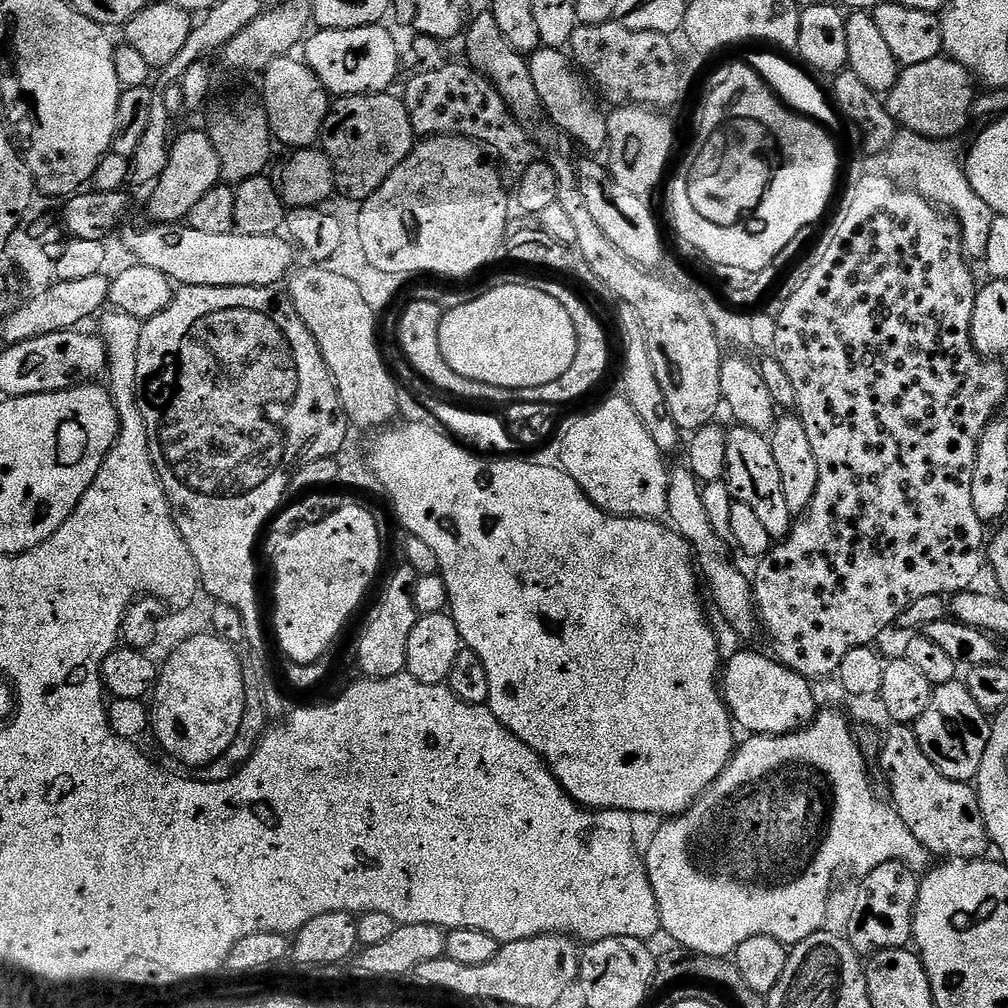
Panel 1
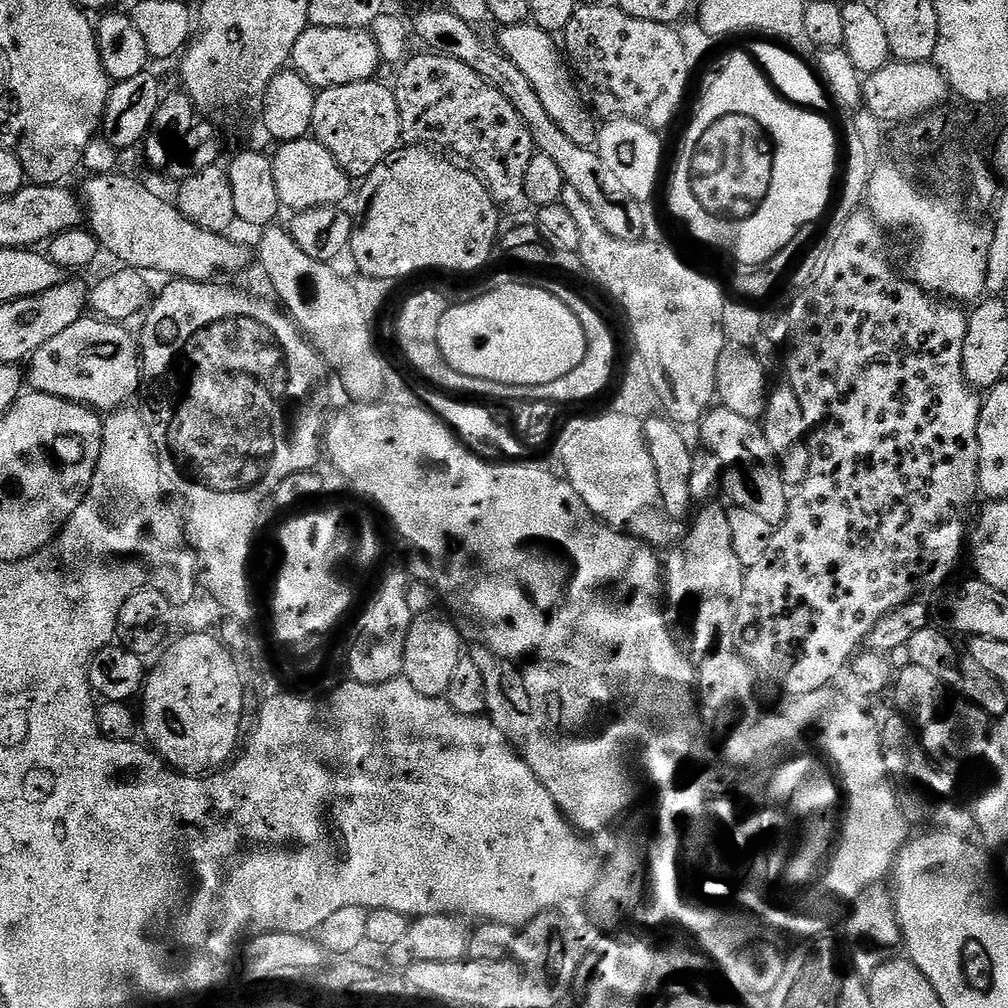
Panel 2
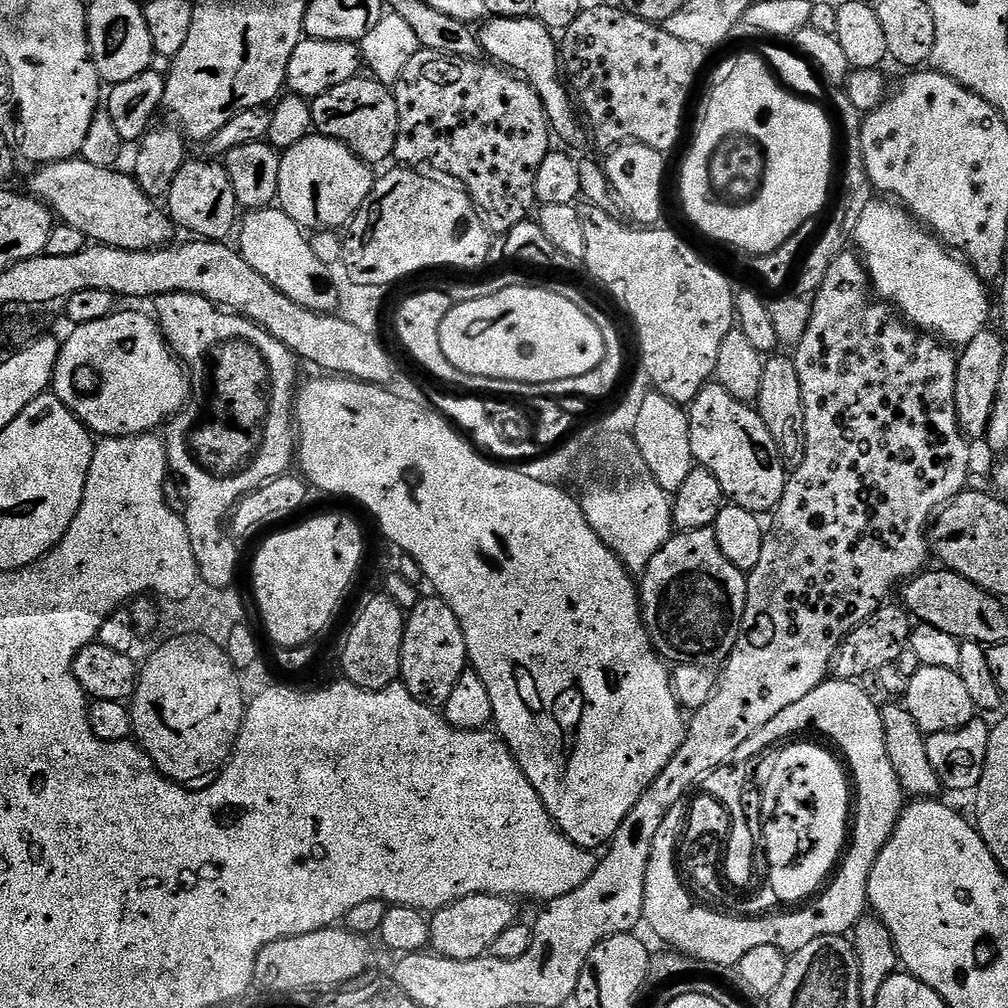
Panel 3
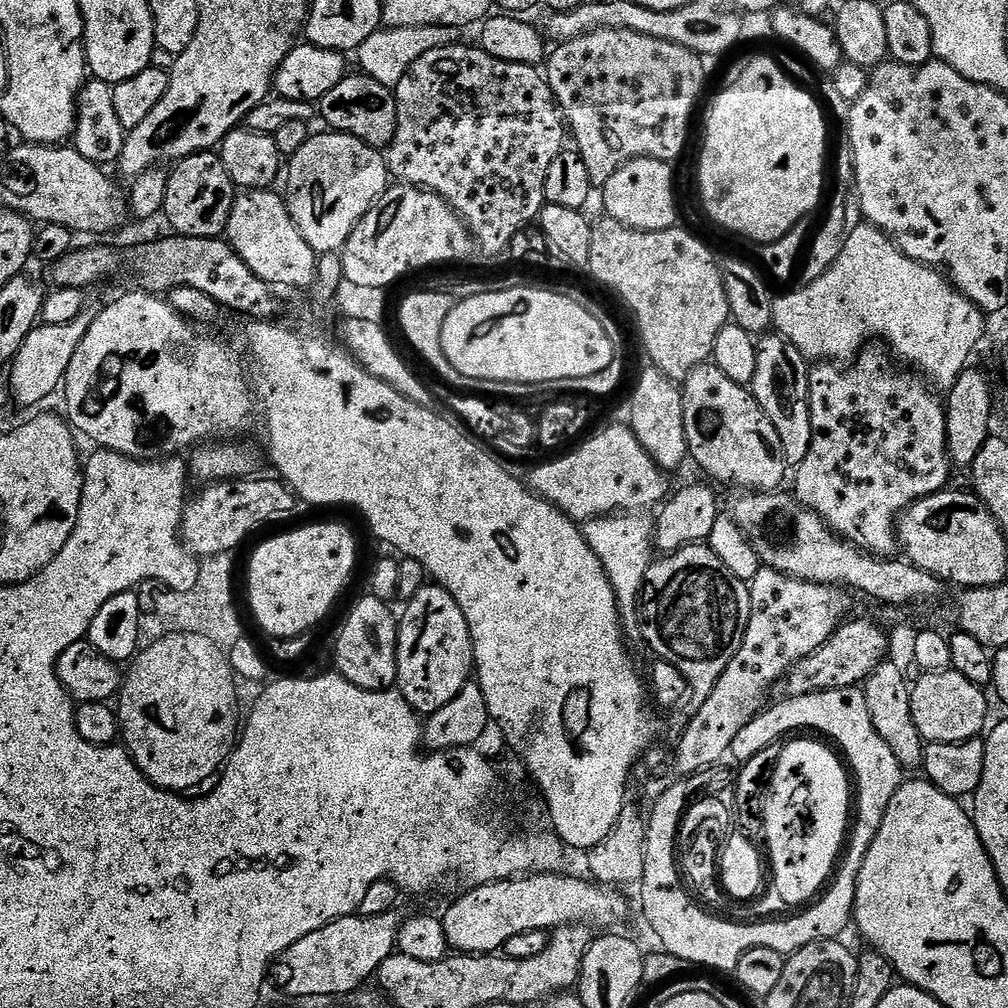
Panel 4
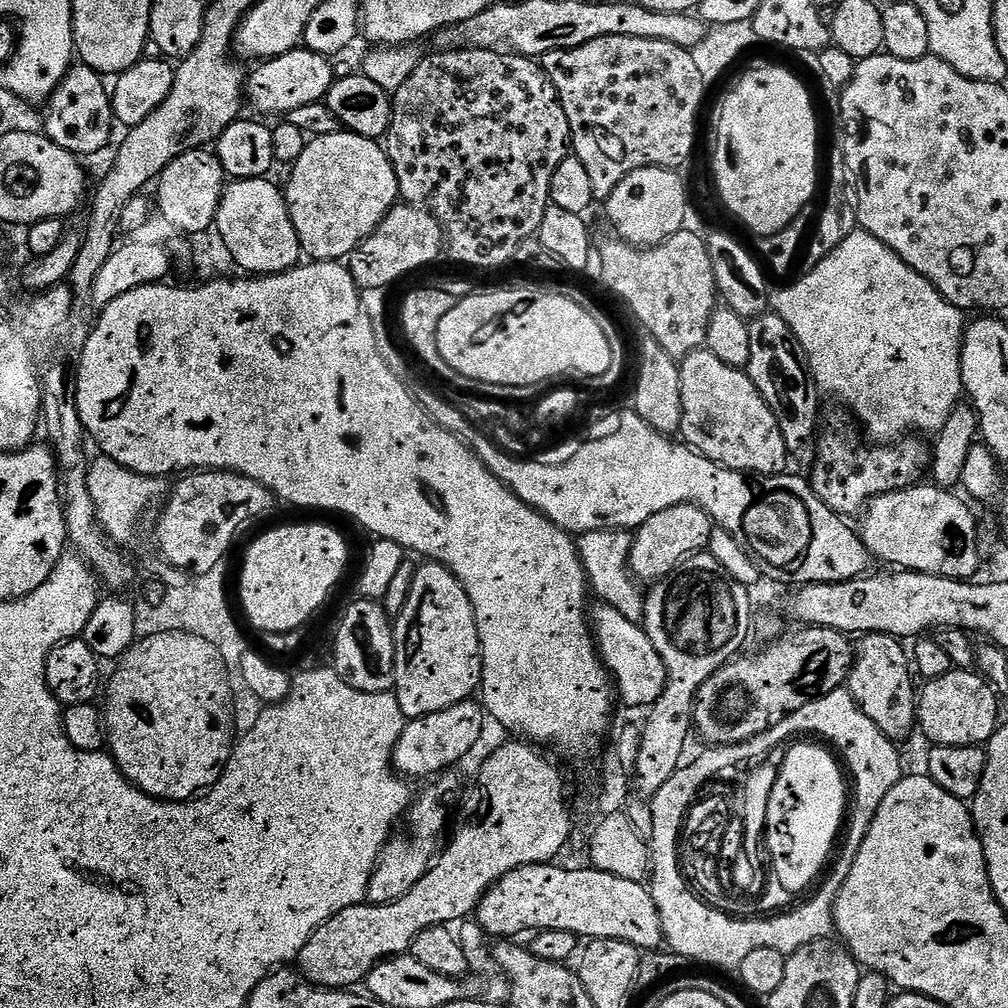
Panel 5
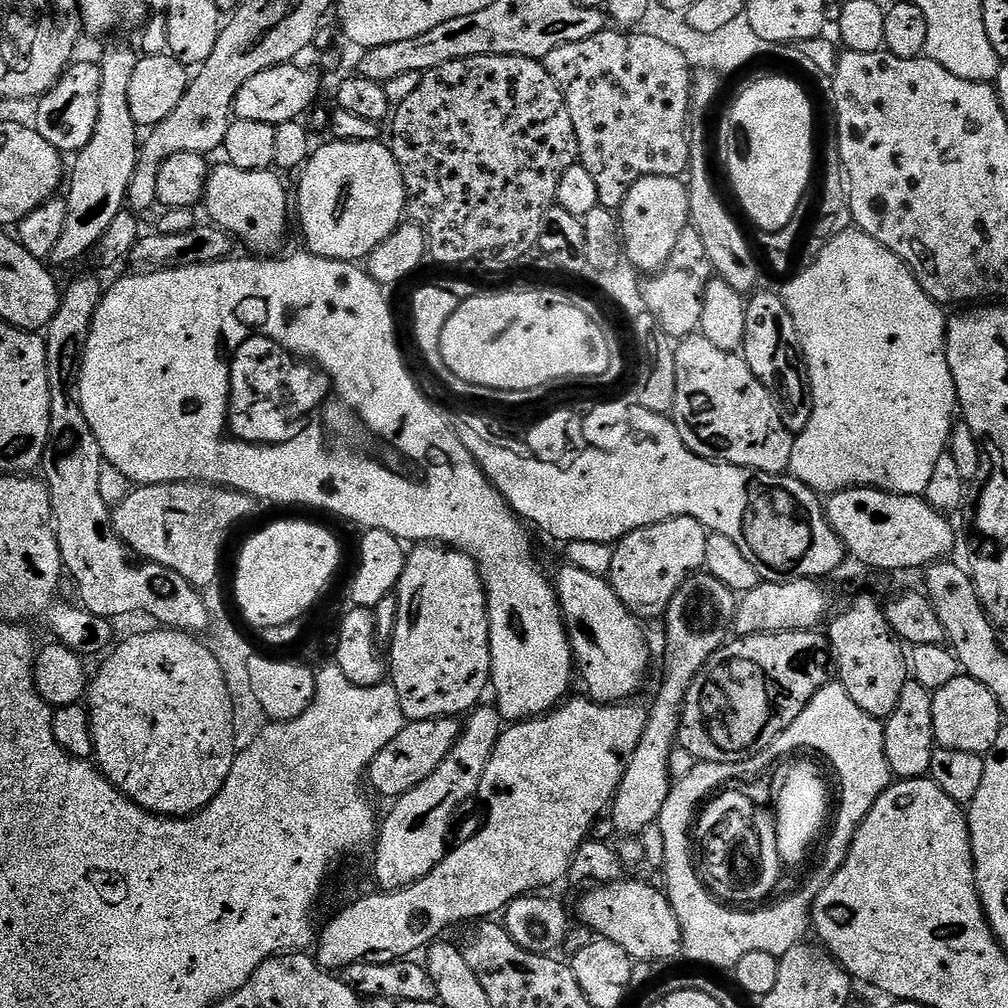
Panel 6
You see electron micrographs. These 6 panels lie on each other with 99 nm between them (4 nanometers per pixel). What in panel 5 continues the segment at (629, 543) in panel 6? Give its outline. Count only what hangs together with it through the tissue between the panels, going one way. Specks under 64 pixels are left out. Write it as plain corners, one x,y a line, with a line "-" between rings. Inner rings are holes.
679,504
652,515
633,535
629,564
633,577
640,582
664,580
679,563
707,549
713,527
712,519
697,504

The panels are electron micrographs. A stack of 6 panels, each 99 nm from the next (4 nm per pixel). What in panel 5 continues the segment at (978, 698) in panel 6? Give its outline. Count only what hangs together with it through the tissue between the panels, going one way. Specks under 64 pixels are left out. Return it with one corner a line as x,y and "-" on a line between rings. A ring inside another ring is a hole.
953,670
942,678
927,681
919,689
916,718
919,731
933,745
984,746
992,739
1001,723
998,693
979,671

